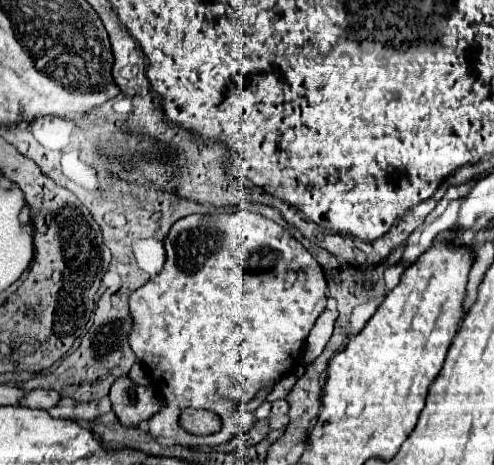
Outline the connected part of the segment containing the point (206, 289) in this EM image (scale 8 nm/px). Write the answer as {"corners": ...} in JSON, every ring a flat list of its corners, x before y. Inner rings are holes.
{"corners":[[254,212,192,214,192,216,186,216,186,218,180,218,178,222,174,222,168,236,164,238,164,248,166,248,166,262,164,262,162,272,152,276,144,286,134,290,130,294,130,298,128,298,128,310,130,310,130,318,132,318,132,330,128,332,130,348,136,354,138,362,148,368,154,390,164,398,164,404,166,404,164,408,160,408,160,412,156,412,148,420,148,428,150,428,150,434,154,438,172,436,176,440,176,444,180,444,180,446,202,446,202,444,218,446,218,442,228,442,234,434,244,432,250,426,254,426,252,414,240,414,236,410,238,404,254,400,272,380,294,372,294,368,300,364,308,332,314,326,316,318,326,308,326,288,328,288,326,286,326,276,324,276,324,270,318,266,316,258,286,228,282,228,276,222,272,222,272,220,268,220,268,218,260,216,260,214,254,214],[184,408,204,408,204,410,210,410,210,412,218,414,220,420,222,420,222,428,218,432,214,432,214,434,208,434,208,436,196,436,196,434,186,432,180,426,180,414,182,414]]}

